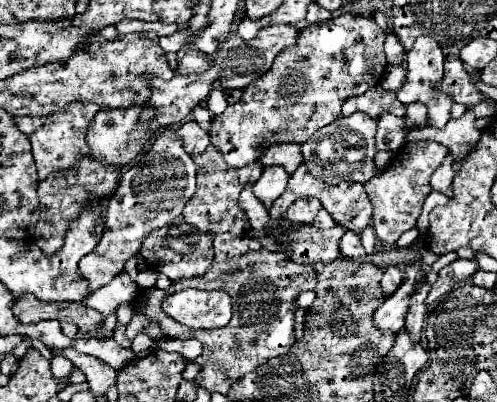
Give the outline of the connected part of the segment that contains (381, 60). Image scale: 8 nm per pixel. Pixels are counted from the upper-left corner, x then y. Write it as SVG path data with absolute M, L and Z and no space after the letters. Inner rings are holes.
M343 13L325 23L307 25L301 31L301 43L293 51L281 53L273 67L259 77L255 83L243 89L243 95L237 103L231 103L221 115L213 119L211 141L223 153L229 167L243 167L259 159L261 151L273 143L305 143L315 131L333 123L341 117L341 103L347 97L355 97L375 87L381 81L383 69L387 65L383 41L387 33L375 23L373 17L359 17L353 13Z

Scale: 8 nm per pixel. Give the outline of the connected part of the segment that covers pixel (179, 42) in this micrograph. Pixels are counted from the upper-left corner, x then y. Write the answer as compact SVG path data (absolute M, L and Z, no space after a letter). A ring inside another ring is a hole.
M179 29L177 33L169 35L169 37L161 37L159 39L159 45L165 53L169 51L179 51L181 47L185 47L185 29Z

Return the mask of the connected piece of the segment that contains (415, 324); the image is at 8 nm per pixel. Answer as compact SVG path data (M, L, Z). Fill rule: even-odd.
M415 287L413 293L407 297L409 299L409 309L407 309L407 315L405 315L405 329L409 331L413 341L421 339L421 329L423 329L425 311L427 311L427 305L425 305L425 295L427 293L429 293L429 289Z

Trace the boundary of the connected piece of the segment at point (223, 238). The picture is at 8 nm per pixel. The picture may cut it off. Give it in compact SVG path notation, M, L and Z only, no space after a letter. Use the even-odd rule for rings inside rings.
M219 233L213 239L213 249L215 249L215 259L225 261L229 257L237 257L249 251L247 247L249 237L247 235L233 235L233 233Z

